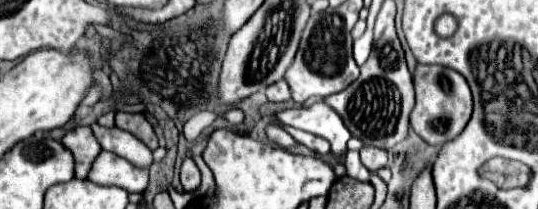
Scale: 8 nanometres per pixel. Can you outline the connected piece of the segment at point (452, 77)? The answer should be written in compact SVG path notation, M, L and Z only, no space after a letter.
M417 64L413 74L415 84L415 108L411 112L411 128L427 142L427 144L445 144L463 132L471 118L473 102L467 80L451 68L435 66L435 64Z

